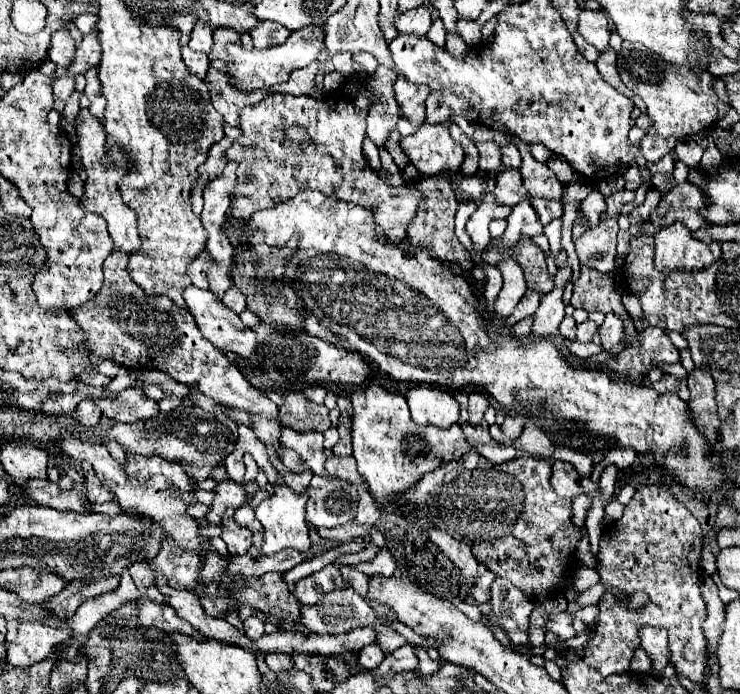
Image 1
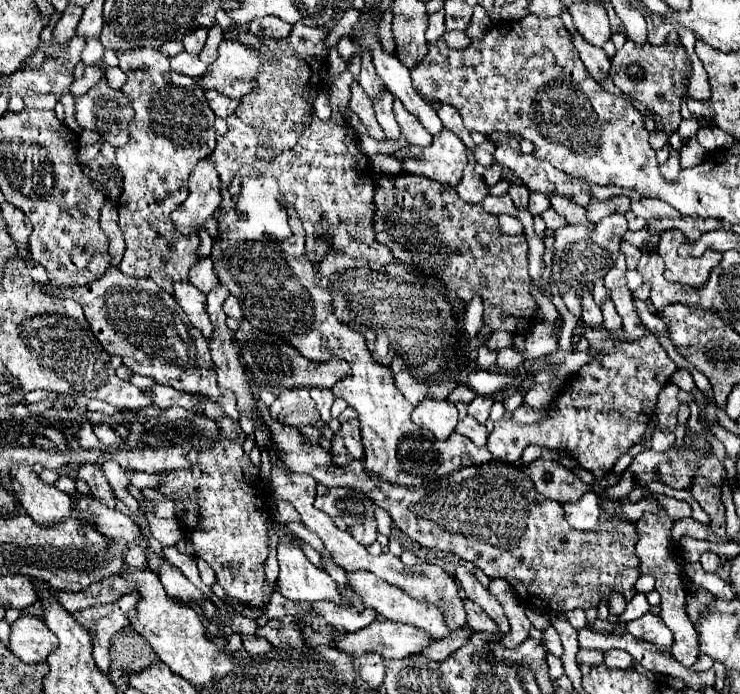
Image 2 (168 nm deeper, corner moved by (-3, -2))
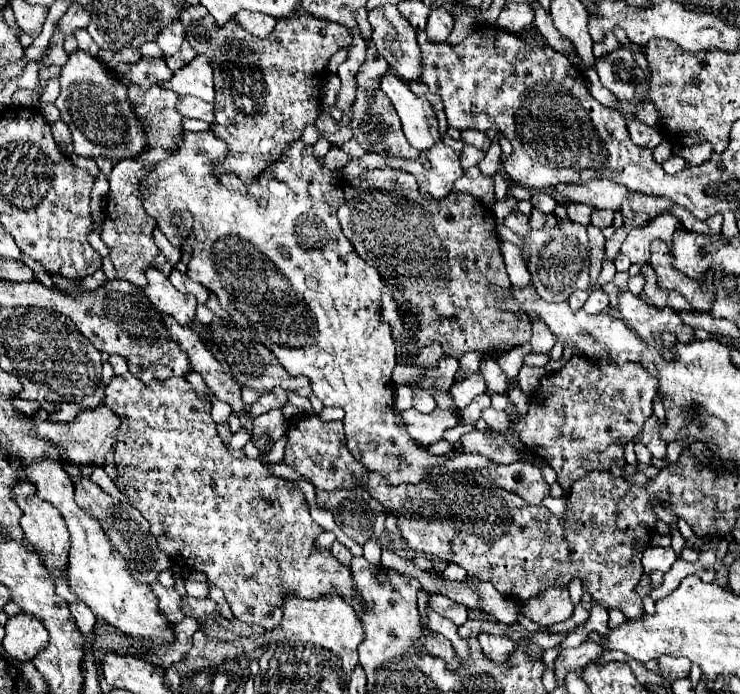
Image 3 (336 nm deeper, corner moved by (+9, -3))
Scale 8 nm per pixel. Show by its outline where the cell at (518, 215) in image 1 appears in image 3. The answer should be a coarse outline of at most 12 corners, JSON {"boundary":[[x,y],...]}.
{"boundary":[[546,193],[532,195],[530,203],[542,213],[552,213],[556,199]]}

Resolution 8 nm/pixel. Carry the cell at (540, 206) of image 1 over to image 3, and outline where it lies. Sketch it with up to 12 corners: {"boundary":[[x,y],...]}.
{"boundary":[[536,209],[530,213],[530,227],[556,227],[554,215],[538,213]]}

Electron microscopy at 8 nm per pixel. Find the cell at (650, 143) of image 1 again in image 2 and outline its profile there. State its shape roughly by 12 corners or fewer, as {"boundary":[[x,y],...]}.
{"boundary":[[696,118],[682,120],[678,132],[686,138],[696,136],[700,128]]}

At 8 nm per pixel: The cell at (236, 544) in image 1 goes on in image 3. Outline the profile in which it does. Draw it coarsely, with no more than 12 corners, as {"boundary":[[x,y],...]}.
{"boundary":[[184,377],[106,385],[116,487],[240,621],[370,609],[298,485]]}

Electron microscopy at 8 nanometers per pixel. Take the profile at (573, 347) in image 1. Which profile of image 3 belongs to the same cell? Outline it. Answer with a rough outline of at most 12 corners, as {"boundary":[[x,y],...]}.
{"boundary":[[520,388],[508,392],[509,399],[521,415],[528,411],[530,401]]}

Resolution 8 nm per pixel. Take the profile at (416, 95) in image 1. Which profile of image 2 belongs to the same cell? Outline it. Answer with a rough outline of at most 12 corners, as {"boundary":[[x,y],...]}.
{"boundary":[[394,100],[394,116],[408,144],[432,144],[432,136]]}

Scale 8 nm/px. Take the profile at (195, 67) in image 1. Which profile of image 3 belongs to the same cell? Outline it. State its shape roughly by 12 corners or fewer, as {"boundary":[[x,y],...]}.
{"boundary":[[162,57],[120,63],[124,83],[140,87],[164,83],[174,75]]}

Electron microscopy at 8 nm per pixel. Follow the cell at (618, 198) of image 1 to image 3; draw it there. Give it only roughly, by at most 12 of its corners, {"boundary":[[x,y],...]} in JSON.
{"boundary":[[568,203],[574,223],[590,225],[590,205]]}

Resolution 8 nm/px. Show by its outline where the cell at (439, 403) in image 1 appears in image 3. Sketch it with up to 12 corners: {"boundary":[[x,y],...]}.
{"boundary":[[402,411],[408,435],[422,445],[458,425],[456,413]]}

